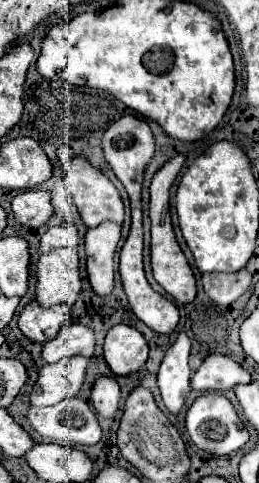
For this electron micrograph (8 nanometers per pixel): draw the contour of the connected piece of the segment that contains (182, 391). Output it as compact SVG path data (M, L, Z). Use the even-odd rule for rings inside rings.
M180 331L178 339L166 351L158 371L158 387L162 393L162 401L174 415L182 409L190 393L188 355L190 355L190 339L184 331Z

